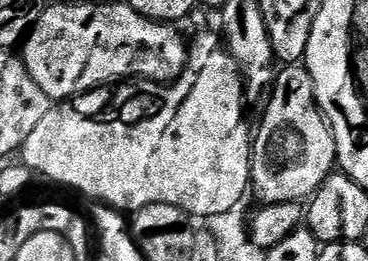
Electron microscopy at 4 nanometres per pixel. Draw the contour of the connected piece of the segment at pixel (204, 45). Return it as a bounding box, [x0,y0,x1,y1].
[19,30,251,217]

